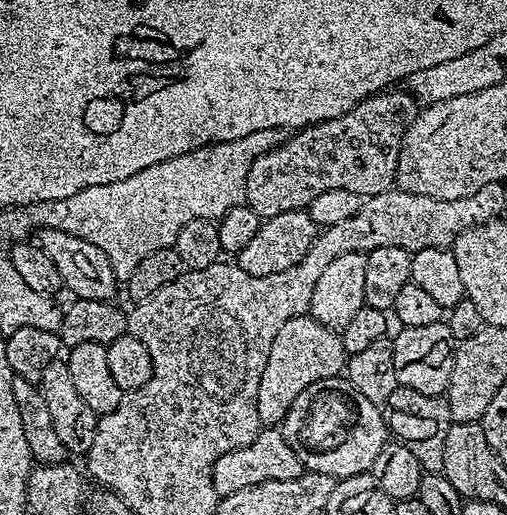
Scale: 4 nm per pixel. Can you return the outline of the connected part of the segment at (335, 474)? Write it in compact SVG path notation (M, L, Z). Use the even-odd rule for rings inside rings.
M343 375L327 376L324 380L319 380L310 386L306 386L306 390L302 390L302 394L298 394L298 398L294 398L294 406L290 406L290 410L286 414L282 431L286 442L292 440L290 446L296 444L298 458L304 463L307 471L330 474L337 481L357 476L363 472L371 472L374 466L374 458L378 458L378 453L382 450L382 446L389 443L390 440L388 421L384 418L381 405L370 402L370 398L365 398L364 395L358 394L358 390L354 390L352 383ZM322 394L339 394L340 400L348 400L348 404L352 404L352 416L357 416L358 418L356 419L356 429L350 430L350 435L342 443L333 448L317 450L310 446L305 446L305 444L300 444L300 420L306 419L308 404L314 403L316 396L321 396Z

